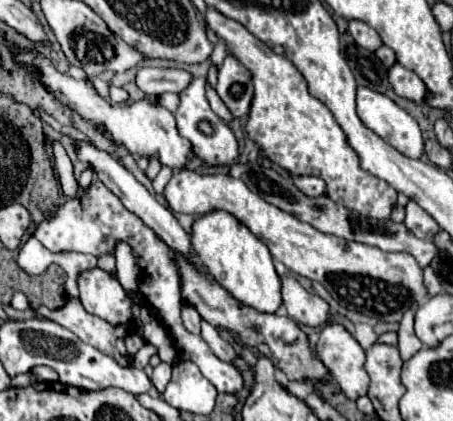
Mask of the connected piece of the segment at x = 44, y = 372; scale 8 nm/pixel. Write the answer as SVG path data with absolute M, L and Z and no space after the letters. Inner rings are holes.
M35 366L31 368L31 376L37 376L37 380L45 380L45 382L57 382L59 376L53 368L49 366Z

